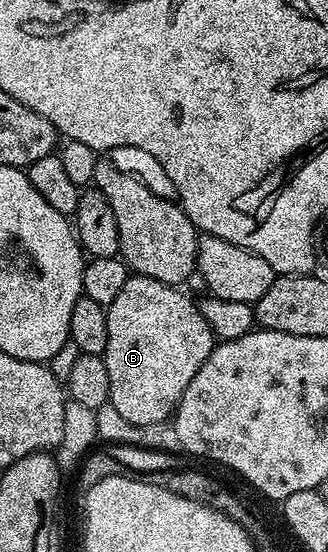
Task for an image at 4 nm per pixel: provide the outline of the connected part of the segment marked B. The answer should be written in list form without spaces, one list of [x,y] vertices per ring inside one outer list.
[[[132,273],[118,297],[106,305],[106,349],[102,358],[110,376],[108,402],[131,425],[146,427],[171,420],[186,385],[212,352],[211,325],[198,303],[180,291],[179,286]]]

